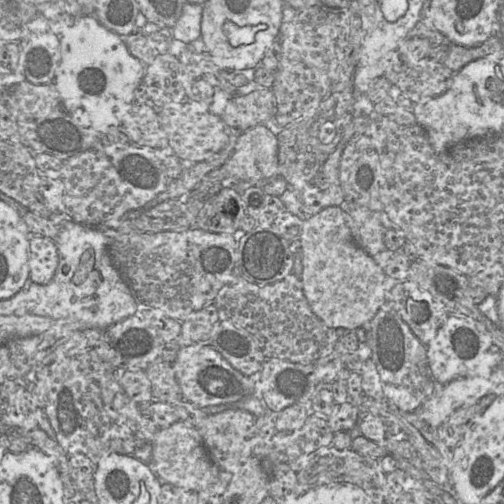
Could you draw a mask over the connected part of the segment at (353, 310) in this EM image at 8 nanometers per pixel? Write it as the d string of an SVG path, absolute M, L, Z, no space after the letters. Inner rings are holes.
M325 207L303 221L300 233L303 272L301 282L304 295L313 313L333 329L355 330L367 325L386 301L385 271L353 239L341 207Z

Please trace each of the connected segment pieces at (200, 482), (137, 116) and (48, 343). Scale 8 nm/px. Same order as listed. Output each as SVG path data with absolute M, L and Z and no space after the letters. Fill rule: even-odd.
M183 421L166 428L159 428L152 441L152 456L149 466L156 476L174 488L199 492L220 478L219 467L210 459L203 445L199 430Z
M133 103L124 116L122 128L133 145L151 149L169 147L158 110L152 105Z
M53 327L40 336L40 344L35 353L35 376L44 383L45 406L39 428L55 440L67 455L82 453L94 465L110 453L110 429L112 420L107 414L101 396L103 384L109 380L117 380L118 375L126 371L124 361L110 345L105 330L94 328Z

